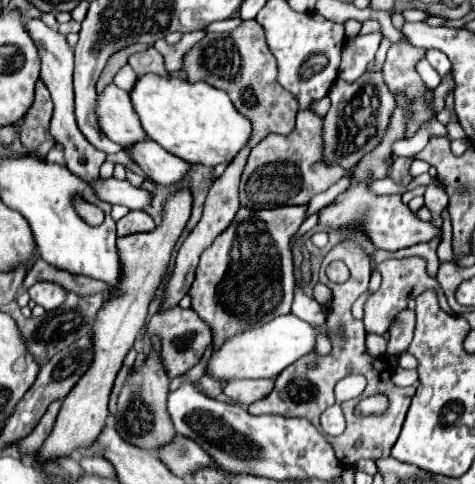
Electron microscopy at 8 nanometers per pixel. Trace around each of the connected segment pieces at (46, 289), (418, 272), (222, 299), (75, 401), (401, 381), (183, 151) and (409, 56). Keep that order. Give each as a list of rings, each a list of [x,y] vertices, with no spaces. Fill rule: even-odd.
[[[43,281],[43,283],[35,283],[33,287],[29,287],[29,295],[37,305],[51,311],[51,309],[55,309],[55,307],[59,307],[63,303],[67,291],[63,287],[59,287],[57,283]]]
[[[407,257],[407,259],[387,259],[379,265],[375,265],[375,271],[381,273],[381,287],[375,295],[371,295],[367,301],[365,301],[365,331],[369,333],[375,333],[375,335],[383,335],[387,333],[393,317],[403,311],[407,307],[407,303],[411,299],[415,299],[419,293],[423,293],[425,289],[435,289],[437,291],[437,297],[439,305],[443,311],[453,314],[446,301],[444,292],[442,291],[437,279],[431,277],[427,273],[427,261],[423,257]]]
[[[305,205],[275,207],[261,211],[241,207],[233,223],[203,251],[197,267],[197,277],[189,289],[189,297],[191,297],[191,309],[195,309],[197,315],[203,321],[207,321],[215,331],[213,347],[219,347],[219,343],[235,335],[235,331],[245,331],[247,327],[257,327],[259,323],[267,323],[279,315],[291,313],[295,273],[293,273],[289,239],[295,235],[295,231],[303,221],[305,221]]]
[[[181,189],[173,193],[173,203],[165,205],[165,221],[151,233],[139,233],[139,235],[127,235],[123,239],[117,239],[117,251],[121,261],[121,279],[115,287],[115,293],[105,299],[103,307],[99,309],[99,315],[95,317],[95,323],[91,327],[91,343],[93,343],[93,361],[89,369],[83,373],[83,377],[75,383],[75,387],[69,391],[69,395],[61,401],[61,411],[55,421],[53,433],[45,441],[45,445],[39,451],[41,459],[57,459],[63,455],[71,455],[79,447],[89,447],[99,431],[103,431],[107,423],[107,401],[109,393],[115,381],[115,375],[119,367],[123,365],[123,359],[127,351],[133,347],[135,339],[139,337],[141,329],[145,327],[147,317],[147,305],[155,295],[157,285],[161,283],[171,251],[183,233],[193,207],[193,195],[189,189]]]
[[[397,365],[391,373],[391,381],[398,387],[413,386],[418,381],[418,373],[415,369],[405,369]]]
[[[139,75],[129,97],[145,135],[187,163],[215,167],[231,161],[251,135],[249,119],[239,115],[229,97],[209,83],[189,83],[171,75]]]
[[[407,39],[401,43],[393,43],[387,61],[383,65],[383,77],[387,79],[387,85],[393,93],[403,91],[405,95],[419,97],[425,91],[425,83],[415,71],[415,63],[425,57],[425,49],[413,47]]]

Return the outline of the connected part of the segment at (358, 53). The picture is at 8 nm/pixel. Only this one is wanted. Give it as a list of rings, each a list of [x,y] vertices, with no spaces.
[[[377,31],[349,39],[345,45],[345,57],[339,67],[339,77],[349,83],[359,79],[359,75],[363,75],[367,71],[367,65],[373,61],[382,38],[381,31]]]

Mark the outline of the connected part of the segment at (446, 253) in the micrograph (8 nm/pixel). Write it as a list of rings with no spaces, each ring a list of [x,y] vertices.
[[[445,209],[443,213],[443,239],[441,239],[441,245],[437,249],[437,257],[439,261],[453,261],[453,249],[451,249],[451,241],[453,241],[453,233],[451,233],[451,217],[449,217],[449,211]]]

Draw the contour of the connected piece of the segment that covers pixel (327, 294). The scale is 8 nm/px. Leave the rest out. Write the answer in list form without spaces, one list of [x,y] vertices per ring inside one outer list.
[[[317,283],[313,287],[313,299],[321,305],[321,307],[327,307],[331,303],[331,289],[325,287],[323,283]]]

